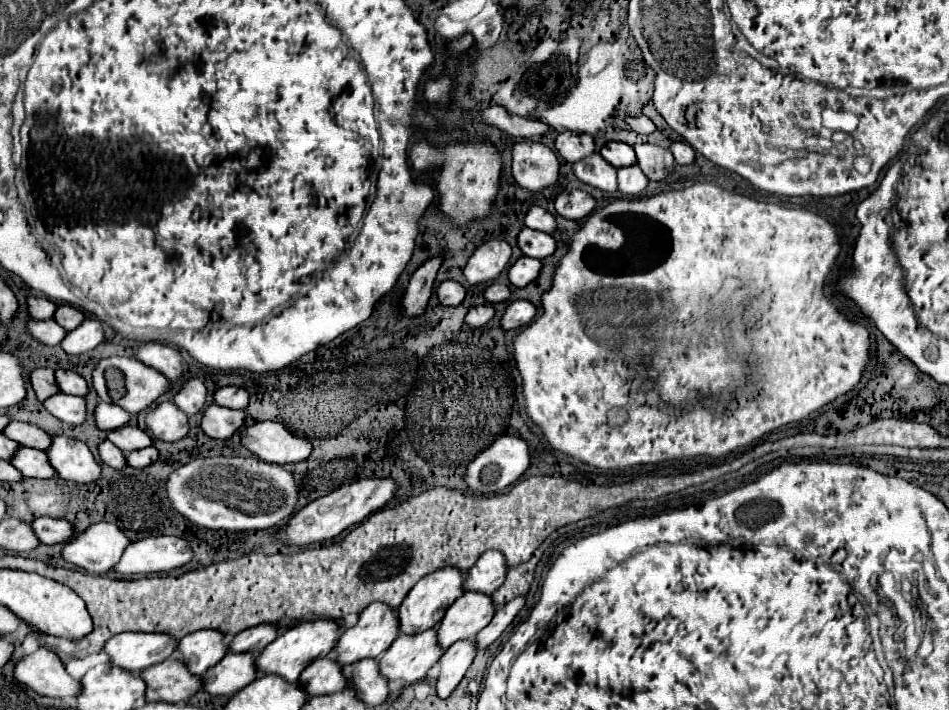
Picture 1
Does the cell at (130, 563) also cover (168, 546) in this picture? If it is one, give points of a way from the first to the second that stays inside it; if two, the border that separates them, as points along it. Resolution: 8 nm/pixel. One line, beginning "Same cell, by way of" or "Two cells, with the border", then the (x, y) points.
Same cell, by way of (153, 556)

